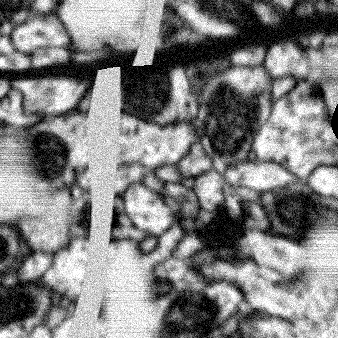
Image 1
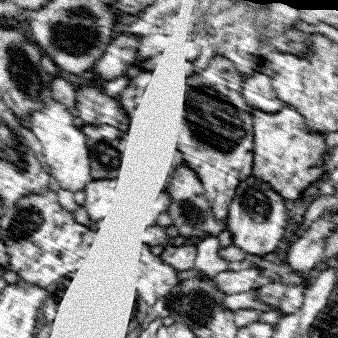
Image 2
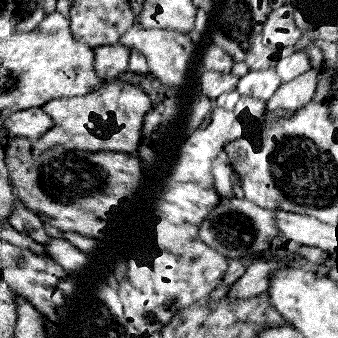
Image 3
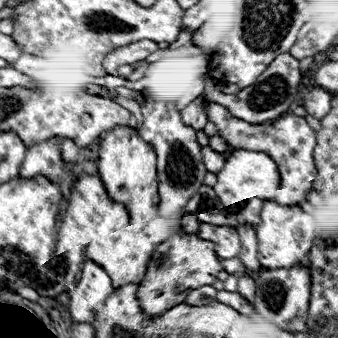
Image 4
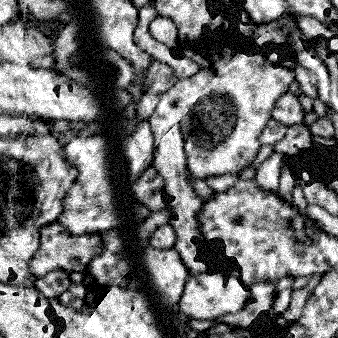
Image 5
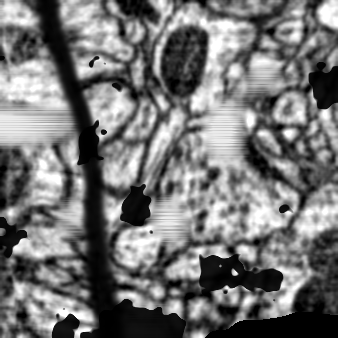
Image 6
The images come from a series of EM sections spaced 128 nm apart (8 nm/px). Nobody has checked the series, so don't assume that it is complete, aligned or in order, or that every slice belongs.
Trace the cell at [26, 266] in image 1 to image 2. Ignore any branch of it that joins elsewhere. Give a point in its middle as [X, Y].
[63, 92]

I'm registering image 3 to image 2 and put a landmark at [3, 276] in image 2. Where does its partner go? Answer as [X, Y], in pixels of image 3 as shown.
[211, 308]

